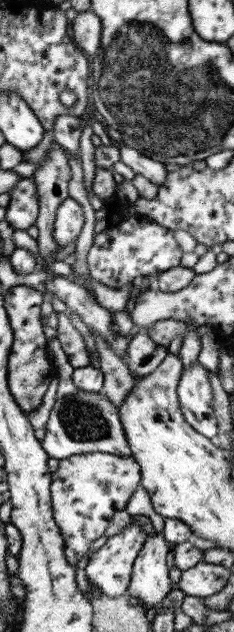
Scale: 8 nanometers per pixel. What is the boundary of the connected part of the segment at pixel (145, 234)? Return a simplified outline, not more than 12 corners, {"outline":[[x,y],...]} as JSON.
{"outline":[[145,214],[94,235],[91,280],[115,290],[179,265],[173,232]]}

